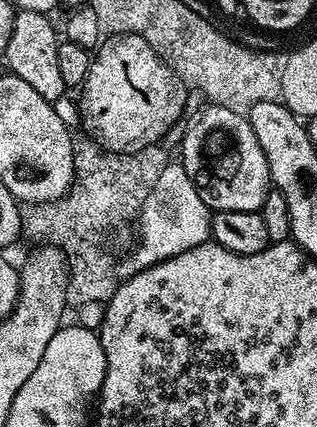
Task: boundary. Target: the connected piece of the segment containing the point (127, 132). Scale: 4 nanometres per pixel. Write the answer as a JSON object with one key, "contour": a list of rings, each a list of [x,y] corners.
{"contour":[[[120,35],[105,39],[103,43],[95,49],[92,57],[92,65],[88,71],[88,77],[85,78],[82,87],[78,92],[78,103],[80,110],[80,123],[83,131],[92,137],[106,151],[110,152],[136,152],[144,147],[150,147],[152,144],[159,144],[168,135],[171,128],[177,127],[181,123],[180,115],[184,112],[184,91],[186,85],[176,76],[171,66],[166,63],[140,36]]]}

